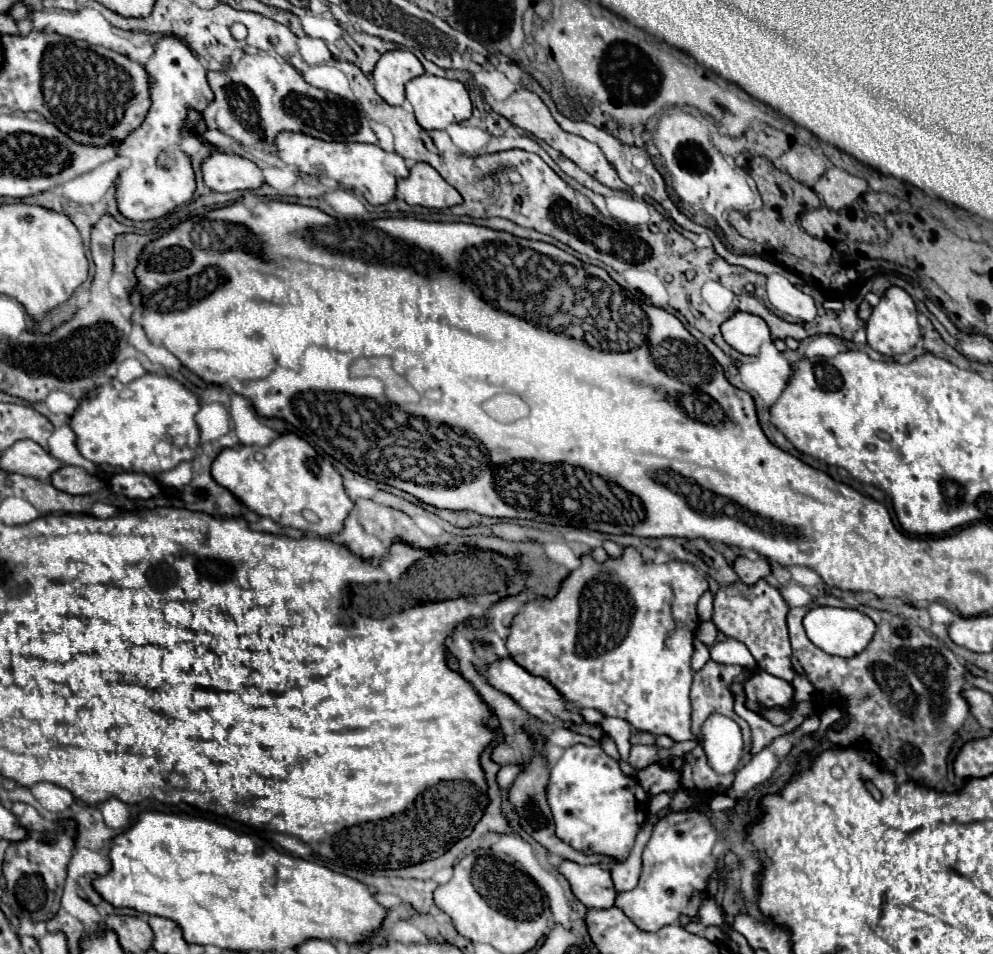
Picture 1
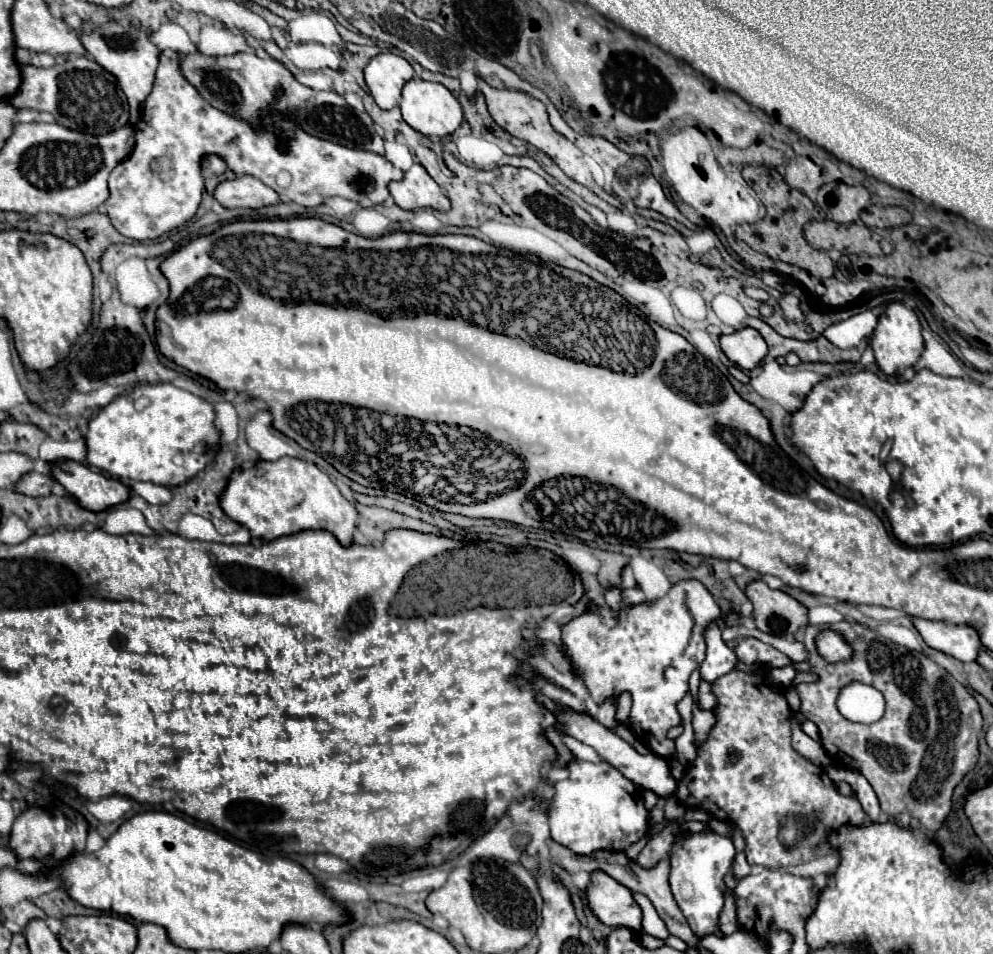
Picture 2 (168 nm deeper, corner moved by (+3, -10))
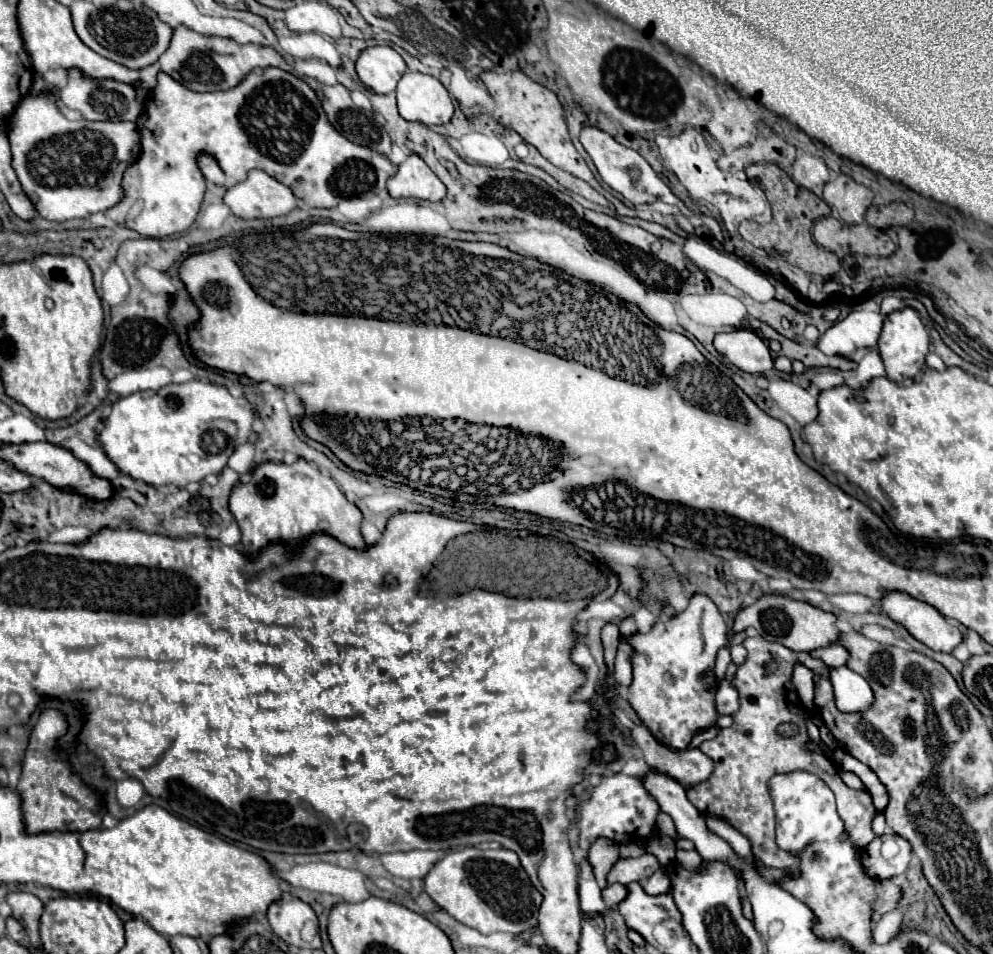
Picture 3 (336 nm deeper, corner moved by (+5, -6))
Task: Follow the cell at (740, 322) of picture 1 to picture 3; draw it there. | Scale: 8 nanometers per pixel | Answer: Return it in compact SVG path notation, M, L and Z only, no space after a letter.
M735 330L717 334L715 350L725 356L733 366L749 374L765 374L773 368L773 358L767 344L751 330Z

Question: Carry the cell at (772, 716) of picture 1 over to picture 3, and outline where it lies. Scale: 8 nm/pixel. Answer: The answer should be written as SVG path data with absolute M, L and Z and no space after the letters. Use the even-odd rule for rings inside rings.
M763 636L747 638L743 646L747 648L747 660L739 666L735 676L735 688L739 690L741 708L733 714L735 720L731 728L723 728L713 740L707 740L699 746L707 756L713 758L715 770L709 780L687 790L689 802L703 816L719 816L735 826L741 834L745 834L753 844L753 856L767 868L789 870L795 868L799 860L795 858L795 854L781 850L775 842L775 812L767 782L777 772L815 772L833 790L837 798L837 810L841 820L845 822L849 838L857 846L865 848L875 838L871 830L871 822L875 818L871 796L865 790L851 790L849 786L845 786L839 778L839 768L833 764L831 758L805 748L805 744L809 742L805 714L791 680L795 664L807 666L821 678L829 678L829 668L819 658L813 658L809 652L789 650L779 642L767 642ZM781 722L795 722L799 726L799 734L793 738L779 736L777 726Z

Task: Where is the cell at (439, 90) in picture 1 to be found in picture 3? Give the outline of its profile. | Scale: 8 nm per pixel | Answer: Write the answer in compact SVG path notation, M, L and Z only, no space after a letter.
M405 72L397 84L397 106L405 120L425 126L445 124L453 116L453 102L445 86L427 74Z

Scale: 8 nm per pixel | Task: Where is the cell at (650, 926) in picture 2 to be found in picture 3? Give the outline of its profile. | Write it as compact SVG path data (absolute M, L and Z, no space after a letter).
M659 868L651 878L647 878L643 882L643 890L647 894L663 894L671 888L671 880L669 880L669 874L665 868Z

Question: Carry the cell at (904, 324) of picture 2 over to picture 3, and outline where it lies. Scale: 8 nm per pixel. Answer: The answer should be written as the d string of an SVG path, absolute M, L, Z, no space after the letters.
M913 308L891 312L883 322L883 332L881 332L879 344L877 344L885 370L887 370L887 378L891 378L893 382L903 382L905 378L913 380L919 372L923 372L927 368L925 356L929 352L929 344L931 344L929 332Z

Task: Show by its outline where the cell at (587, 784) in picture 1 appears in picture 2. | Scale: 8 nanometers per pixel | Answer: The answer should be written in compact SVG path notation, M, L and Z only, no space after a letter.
M573 758L567 764L569 778L555 782L555 796L547 818L551 838L573 850L575 854L593 854L597 850L627 850L647 834L647 808L643 806L641 790L633 786L619 770L607 762L587 762Z

